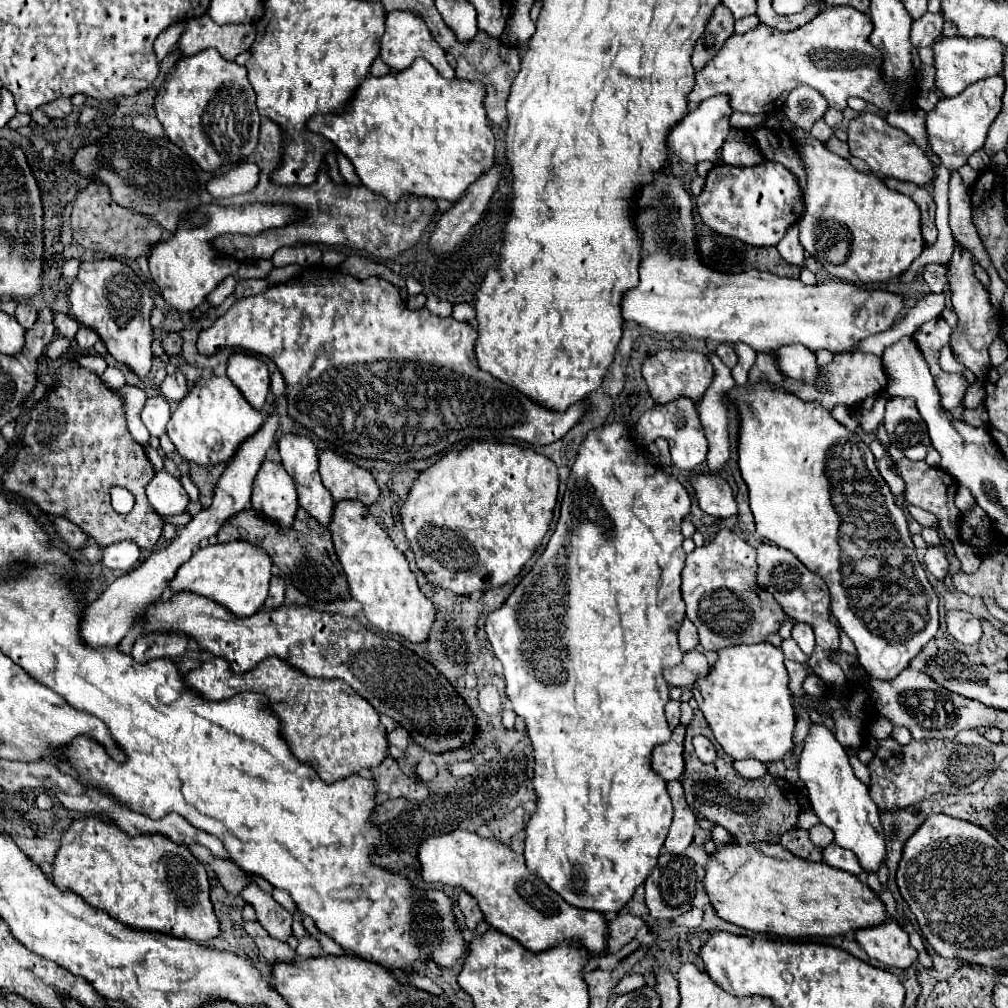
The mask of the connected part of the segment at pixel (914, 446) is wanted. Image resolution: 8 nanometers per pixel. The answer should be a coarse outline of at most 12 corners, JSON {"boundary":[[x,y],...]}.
{"boundary":[[889,399],[883,425],[911,461],[931,441],[913,399]]}

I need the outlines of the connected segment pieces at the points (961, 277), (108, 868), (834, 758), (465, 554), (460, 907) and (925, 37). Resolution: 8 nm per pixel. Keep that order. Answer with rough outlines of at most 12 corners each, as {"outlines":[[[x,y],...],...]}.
{"outlines":[[[955,243],[947,273],[957,331],[955,361],[979,381],[999,313],[973,275],[973,255]],[[99,817],[53,881],[139,931],[219,937],[201,861]],[[827,727],[797,769],[813,811],[865,873],[887,859],[879,809]],[[477,441],[413,481],[429,583],[511,581],[557,503],[555,463]],[[461,891],[457,915],[469,931],[483,919],[477,901]],[[925,13],[913,21],[913,47],[929,47],[942,34],[944,17]]]}

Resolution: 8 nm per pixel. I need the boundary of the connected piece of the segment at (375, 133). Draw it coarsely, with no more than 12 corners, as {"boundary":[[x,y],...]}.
{"boundary":[[369,75],[307,129],[361,183],[457,201],[493,167],[483,85]]}

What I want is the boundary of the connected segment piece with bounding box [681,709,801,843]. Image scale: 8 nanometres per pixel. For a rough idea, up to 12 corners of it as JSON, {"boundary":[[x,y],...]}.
{"boundary":[[699,709],[687,725],[681,785],[689,807],[737,843],[797,827],[799,789],[743,779],[715,745],[711,765],[691,739],[715,737]]}

